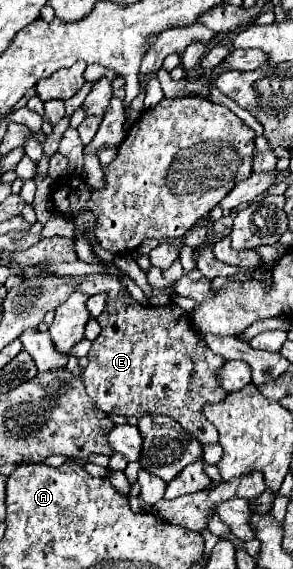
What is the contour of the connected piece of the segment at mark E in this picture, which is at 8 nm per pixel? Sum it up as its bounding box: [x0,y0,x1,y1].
[80,275,228,445]

